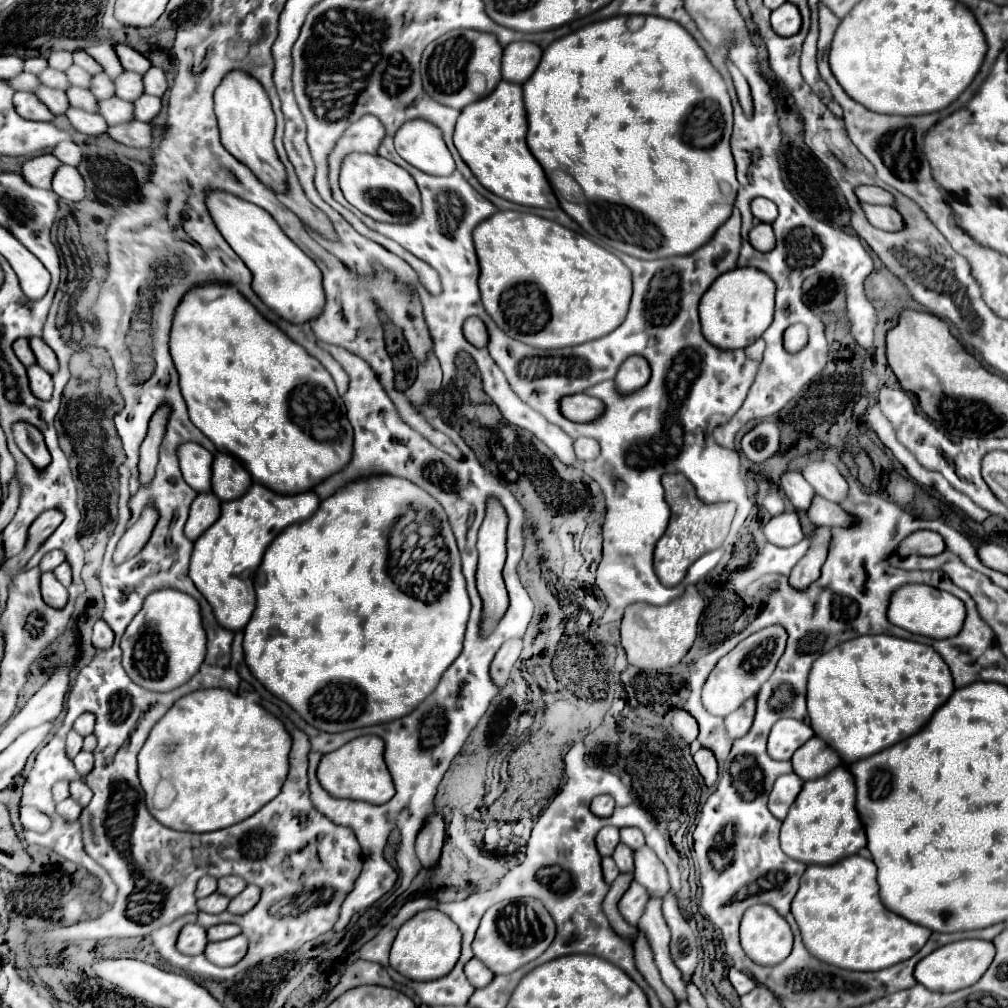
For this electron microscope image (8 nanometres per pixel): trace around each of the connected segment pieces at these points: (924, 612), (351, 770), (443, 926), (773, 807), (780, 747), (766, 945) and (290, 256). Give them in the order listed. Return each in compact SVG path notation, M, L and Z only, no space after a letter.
M904 584L898 590L894 590L888 606L888 620L894 626L900 626L908 632L922 634L928 638L950 638L962 630L966 610L962 600L956 596L950 596L950 592L942 592L938 588L926 586L926 584Z
M378 736L354 738L350 744L322 756L318 766L318 780L322 788L334 798L350 798L370 804L386 804L396 792L392 776L384 764L384 742Z
M424 910L412 916L400 930L390 950L390 966L410 980L436 980L446 976L460 956L462 934L440 910Z
M784 774L774 782L774 788L770 792L770 802L768 802L768 810L778 818L784 820L788 808L792 806L792 802L796 800L796 796L802 790L802 778L798 778L796 774Z
M782 718L772 726L768 738L768 756L774 760L790 760L792 754L814 736L814 730L800 720Z
M758 904L742 916L740 942L750 960L774 966L792 952L792 930L772 906Z
M208 190L206 206L224 240L252 270L252 288L268 308L296 324L308 322L320 314L324 304L320 268L294 242L290 242L290 238L286 238L278 222L274 222L264 208L224 190Z

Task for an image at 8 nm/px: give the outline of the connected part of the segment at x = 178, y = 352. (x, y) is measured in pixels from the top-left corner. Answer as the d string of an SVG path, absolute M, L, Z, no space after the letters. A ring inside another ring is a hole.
M206 282L182 296L170 332L170 356L180 376L180 390L192 424L214 442L216 450L238 458L252 480L278 494L298 494L348 464L352 426L334 380L316 358L266 320L232 286Z

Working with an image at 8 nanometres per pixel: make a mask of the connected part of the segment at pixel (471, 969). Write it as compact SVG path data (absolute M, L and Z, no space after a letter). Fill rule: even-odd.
M472 958L466 966L464 966L464 974L466 978L470 980L470 984L474 988L484 988L490 984L490 980L494 978L494 974L478 960L478 958Z

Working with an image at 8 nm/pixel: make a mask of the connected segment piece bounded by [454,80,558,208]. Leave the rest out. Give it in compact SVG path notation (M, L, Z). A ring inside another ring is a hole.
M502 80L492 94L460 112L454 132L454 146L486 190L522 206L556 208L558 200L544 176L544 170L526 146L526 130L528 120L522 102L522 86Z

